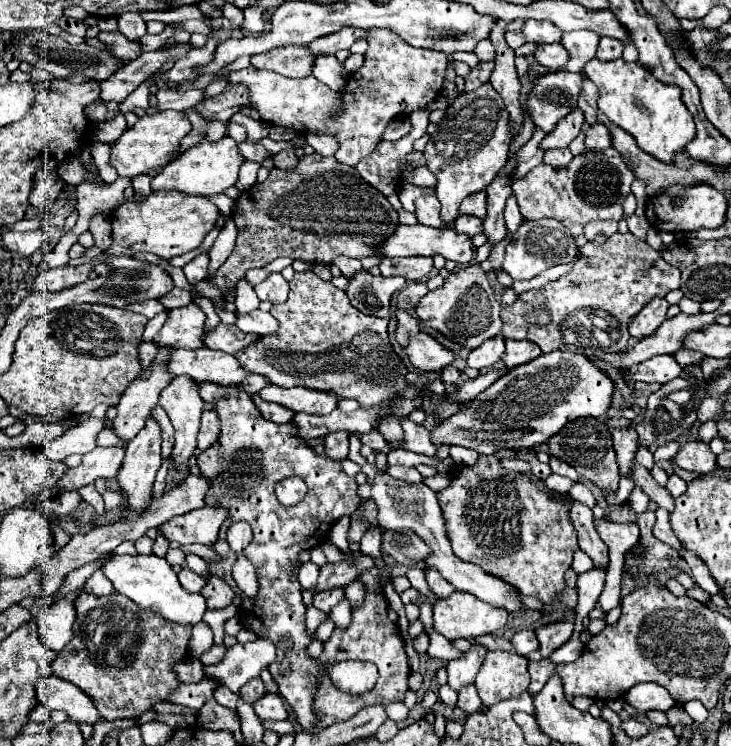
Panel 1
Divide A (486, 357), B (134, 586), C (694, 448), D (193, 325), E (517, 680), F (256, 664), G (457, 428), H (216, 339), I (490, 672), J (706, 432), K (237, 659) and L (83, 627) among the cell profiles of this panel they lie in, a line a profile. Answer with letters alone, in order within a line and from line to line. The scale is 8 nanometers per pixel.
A
B
C
D
E I
F K
G
H
J
L

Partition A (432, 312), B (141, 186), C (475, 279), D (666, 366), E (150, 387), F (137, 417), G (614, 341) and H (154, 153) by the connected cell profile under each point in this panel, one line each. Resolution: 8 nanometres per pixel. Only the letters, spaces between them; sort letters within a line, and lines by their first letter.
A C
B
D
E F
G
H

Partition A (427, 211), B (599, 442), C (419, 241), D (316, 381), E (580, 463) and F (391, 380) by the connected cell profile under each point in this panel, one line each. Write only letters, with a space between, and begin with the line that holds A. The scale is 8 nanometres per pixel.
A
B E
C
D F

